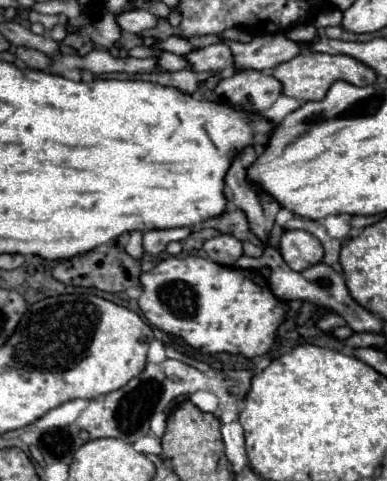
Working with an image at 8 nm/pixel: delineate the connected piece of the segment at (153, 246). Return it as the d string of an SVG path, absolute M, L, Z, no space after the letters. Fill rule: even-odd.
M173 228L173 230L149 230L143 234L143 248L147 254L161 254L165 246L173 240L185 240L191 234L191 228Z

